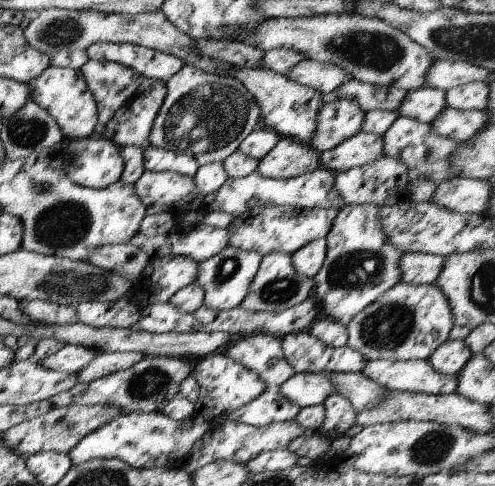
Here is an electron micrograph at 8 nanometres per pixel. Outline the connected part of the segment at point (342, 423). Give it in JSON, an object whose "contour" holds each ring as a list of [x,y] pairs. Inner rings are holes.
{"contour":[[[336,391],[326,396],[322,402],[324,408],[324,420],[318,428],[318,435],[326,432],[336,432],[336,434],[349,428],[349,423],[353,420],[351,405],[343,400]]]}

